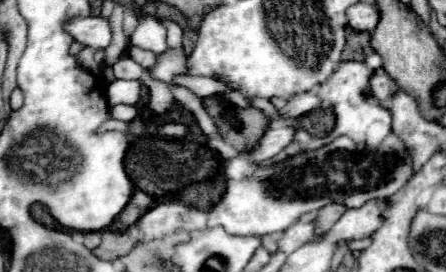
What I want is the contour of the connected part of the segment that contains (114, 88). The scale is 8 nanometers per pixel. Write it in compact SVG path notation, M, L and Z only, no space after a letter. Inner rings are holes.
M115 80L107 88L107 102L111 106L115 104L135 106L139 102L139 90L141 90L139 80Z

